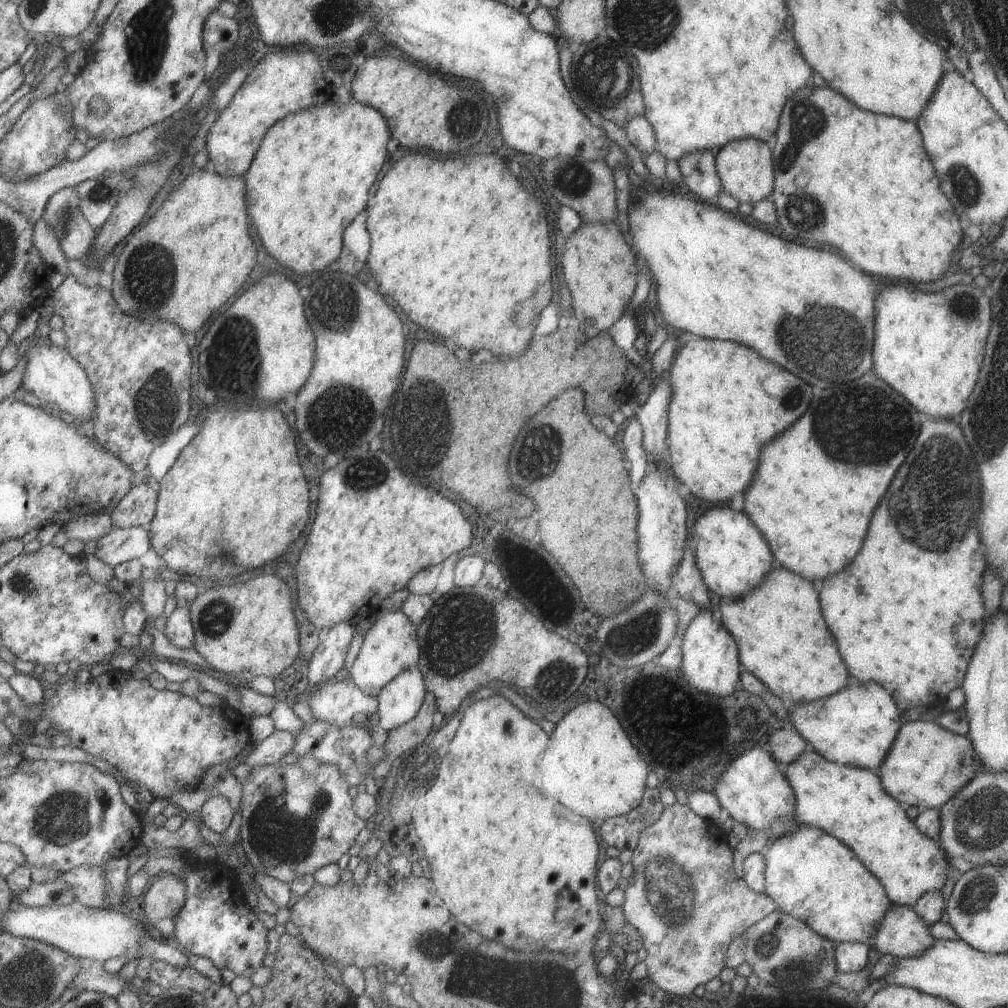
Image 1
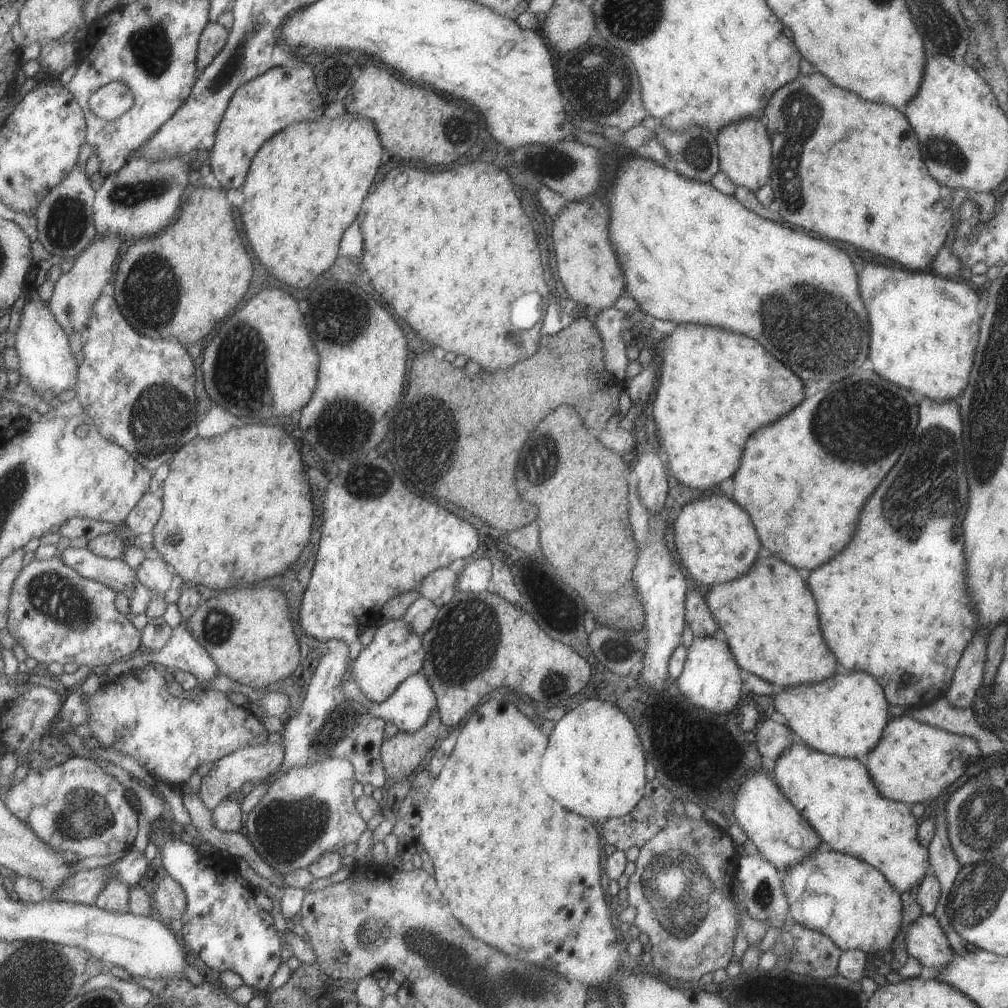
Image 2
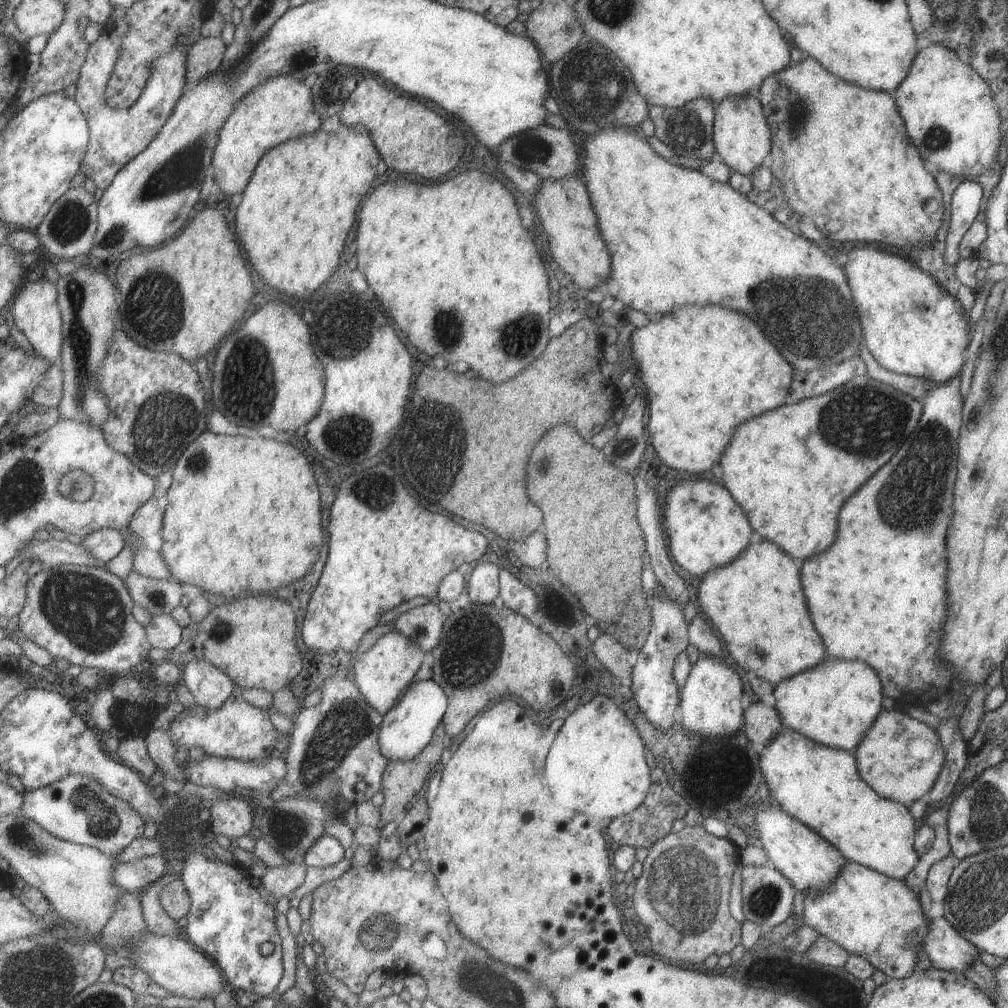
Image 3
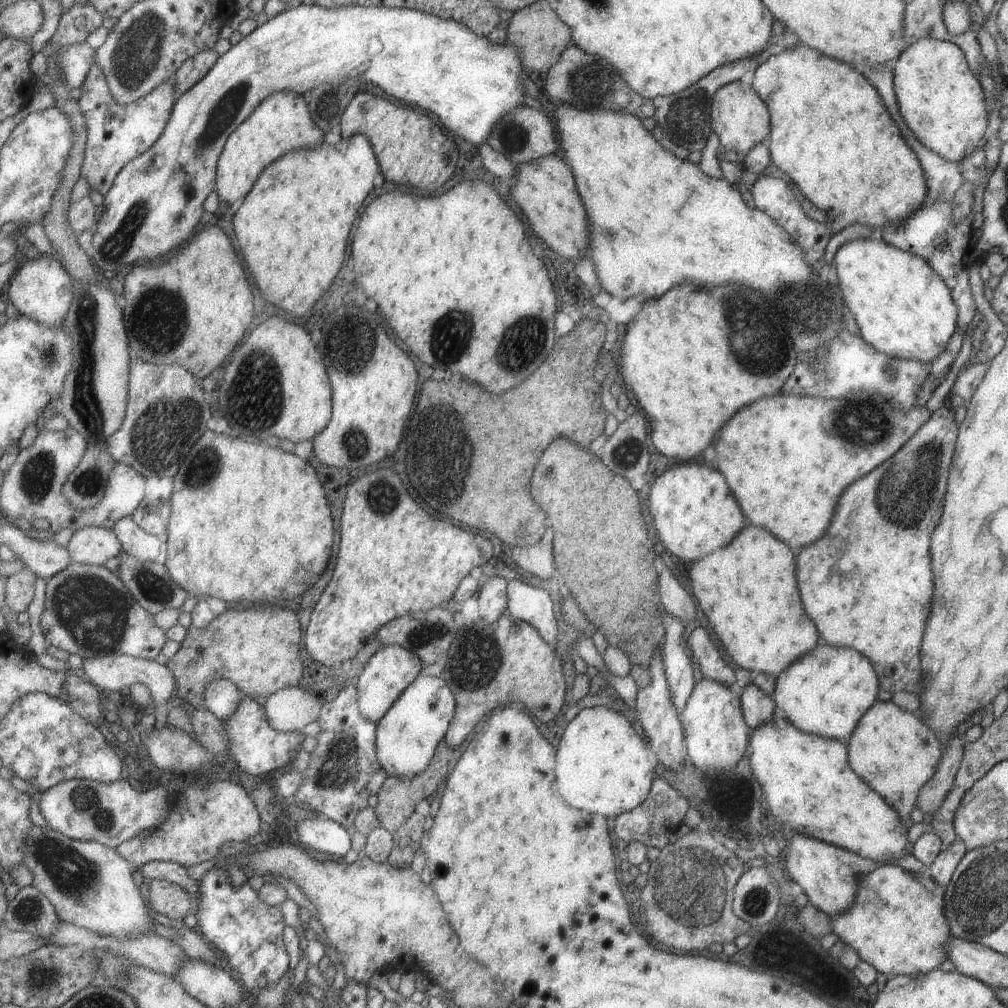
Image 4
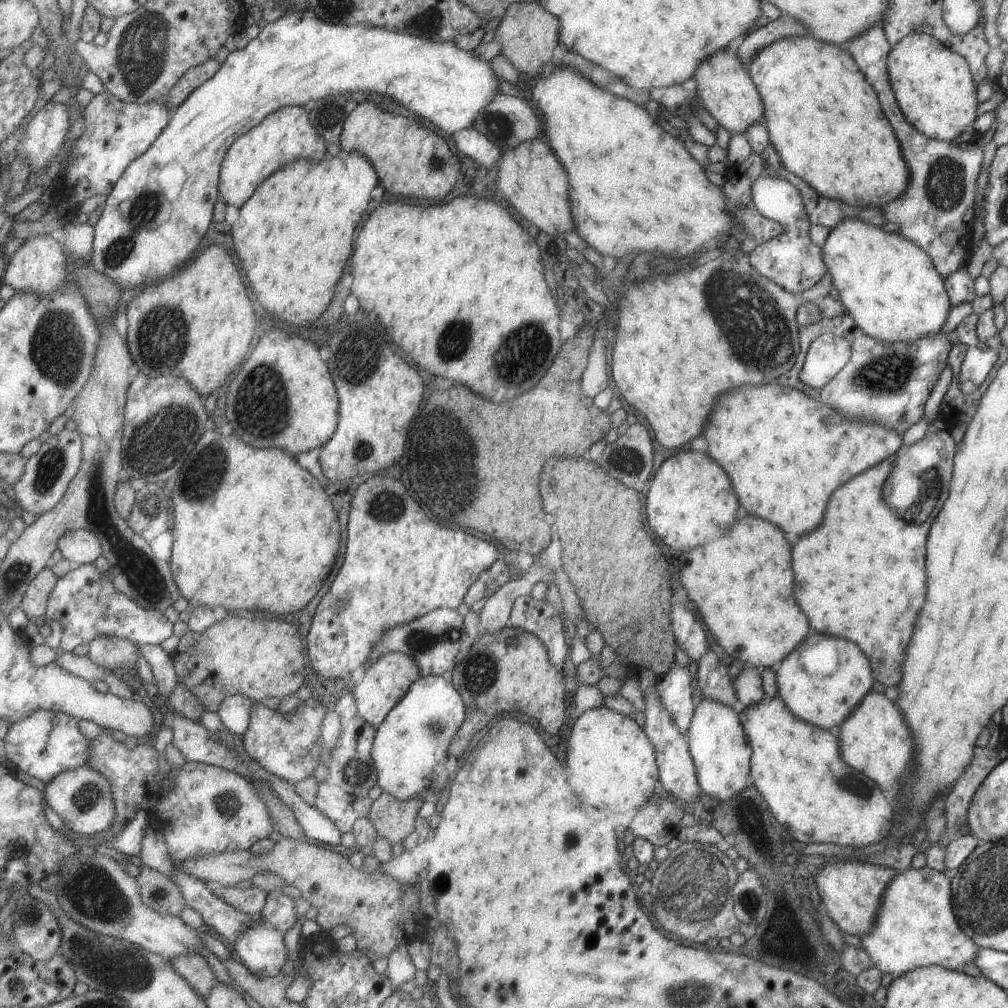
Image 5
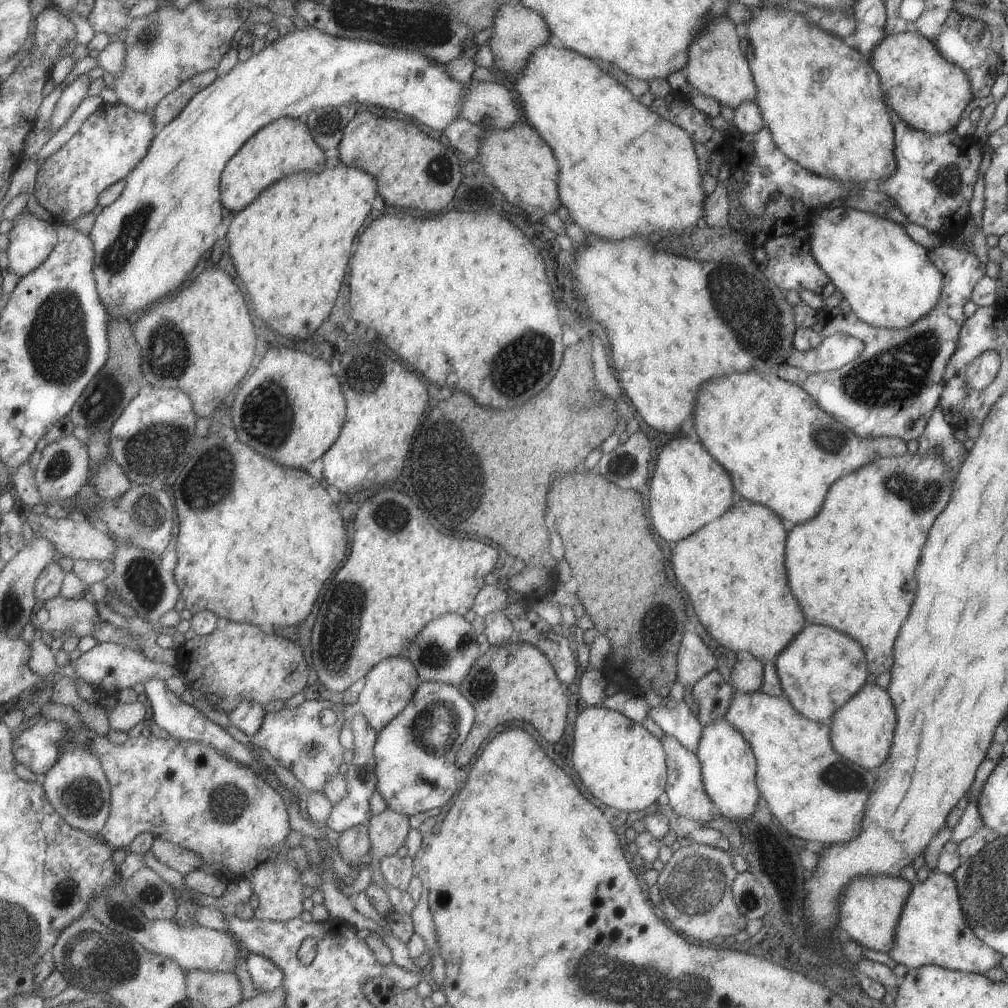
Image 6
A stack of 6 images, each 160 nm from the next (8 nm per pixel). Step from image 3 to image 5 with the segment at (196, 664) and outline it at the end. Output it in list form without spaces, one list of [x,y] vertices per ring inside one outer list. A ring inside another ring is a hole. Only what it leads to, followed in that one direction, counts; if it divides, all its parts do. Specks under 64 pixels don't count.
[[[231,695],[224,698],[218,714],[231,732],[243,736],[249,730],[254,706],[247,696]]]

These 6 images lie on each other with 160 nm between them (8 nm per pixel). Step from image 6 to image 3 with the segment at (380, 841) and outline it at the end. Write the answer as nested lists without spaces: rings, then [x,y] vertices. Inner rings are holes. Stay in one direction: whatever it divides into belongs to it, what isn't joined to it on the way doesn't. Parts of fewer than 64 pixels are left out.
[[[443,726],[436,728],[428,746],[408,761],[389,761],[384,776],[382,794],[385,801],[381,806],[382,823],[387,824],[395,818],[395,814],[405,813],[405,806],[421,790],[429,772],[439,766],[441,750],[443,750]]]

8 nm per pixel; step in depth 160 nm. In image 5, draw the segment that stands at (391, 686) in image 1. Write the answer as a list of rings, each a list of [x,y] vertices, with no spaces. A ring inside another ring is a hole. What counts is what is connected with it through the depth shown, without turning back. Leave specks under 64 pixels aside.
[[[427,675],[417,679],[413,688],[408,688],[409,696],[404,696],[389,711],[385,722],[377,729],[372,755],[378,770],[378,786],[382,792],[389,793],[400,801],[420,797],[432,801],[437,799],[445,782],[450,767],[447,766],[448,746],[465,718],[465,705],[461,695],[451,682],[441,676]]]

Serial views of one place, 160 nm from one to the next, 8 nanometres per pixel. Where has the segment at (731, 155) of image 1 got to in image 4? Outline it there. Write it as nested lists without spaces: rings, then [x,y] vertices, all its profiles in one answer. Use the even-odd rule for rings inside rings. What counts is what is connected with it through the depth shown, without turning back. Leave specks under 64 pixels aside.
[[[739,79],[716,88],[710,102],[710,125],[725,151],[744,154],[755,144],[767,141],[770,116],[765,103],[757,96],[752,85]]]

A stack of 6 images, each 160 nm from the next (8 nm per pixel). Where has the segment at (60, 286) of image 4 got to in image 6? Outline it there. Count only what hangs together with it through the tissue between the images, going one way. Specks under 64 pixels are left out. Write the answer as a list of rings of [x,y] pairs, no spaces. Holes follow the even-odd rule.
[[[23,211],[13,221],[14,227],[7,234],[10,239],[8,249],[9,272],[16,273],[20,279],[29,275],[40,267],[52,256],[53,250],[59,243],[58,227],[55,223],[39,218],[33,212]]]

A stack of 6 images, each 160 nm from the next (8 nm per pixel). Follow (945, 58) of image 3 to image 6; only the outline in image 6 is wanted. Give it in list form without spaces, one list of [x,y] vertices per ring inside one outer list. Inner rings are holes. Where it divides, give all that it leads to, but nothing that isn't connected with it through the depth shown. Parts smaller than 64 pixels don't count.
[[[903,32],[883,37],[868,58],[890,109],[906,126],[928,134],[952,131],[972,99],[968,77],[938,54],[933,44],[920,33]]]

